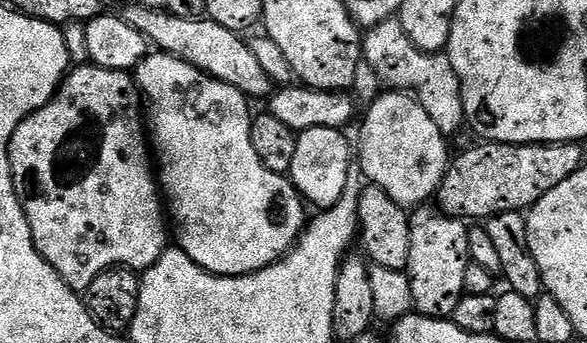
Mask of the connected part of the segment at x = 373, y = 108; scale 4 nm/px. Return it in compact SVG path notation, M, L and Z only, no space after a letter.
M388 90L380 94L366 108L367 116L361 119L361 133L357 162L363 170L364 180L370 186L385 189L397 205L408 209L424 206L428 201L434 200L439 194L439 186L447 172L449 154L447 155L448 136L443 135L433 118L412 94L401 91Z

